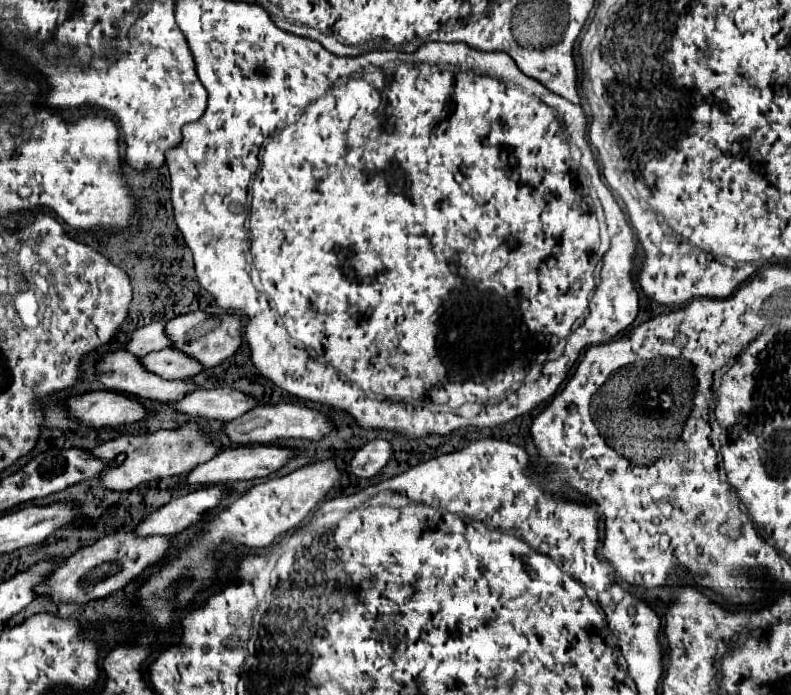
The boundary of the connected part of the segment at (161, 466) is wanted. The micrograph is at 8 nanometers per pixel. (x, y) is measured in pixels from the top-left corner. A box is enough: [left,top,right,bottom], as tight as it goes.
[89,422,217,492]

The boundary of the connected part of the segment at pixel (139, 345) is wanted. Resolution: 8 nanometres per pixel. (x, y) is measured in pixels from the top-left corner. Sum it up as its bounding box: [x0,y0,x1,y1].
[123,322,171,358]

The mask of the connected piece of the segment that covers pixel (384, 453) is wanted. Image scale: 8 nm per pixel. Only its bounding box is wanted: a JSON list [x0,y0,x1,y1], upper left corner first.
[349,440,391,478]

